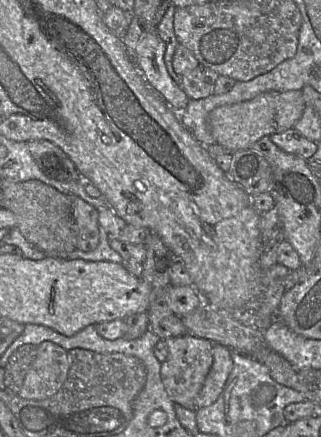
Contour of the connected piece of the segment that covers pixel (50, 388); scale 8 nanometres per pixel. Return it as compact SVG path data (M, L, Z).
M43 341L37 345L35 359L17 395L30 400L49 398L61 388L68 371L67 350L51 341Z

